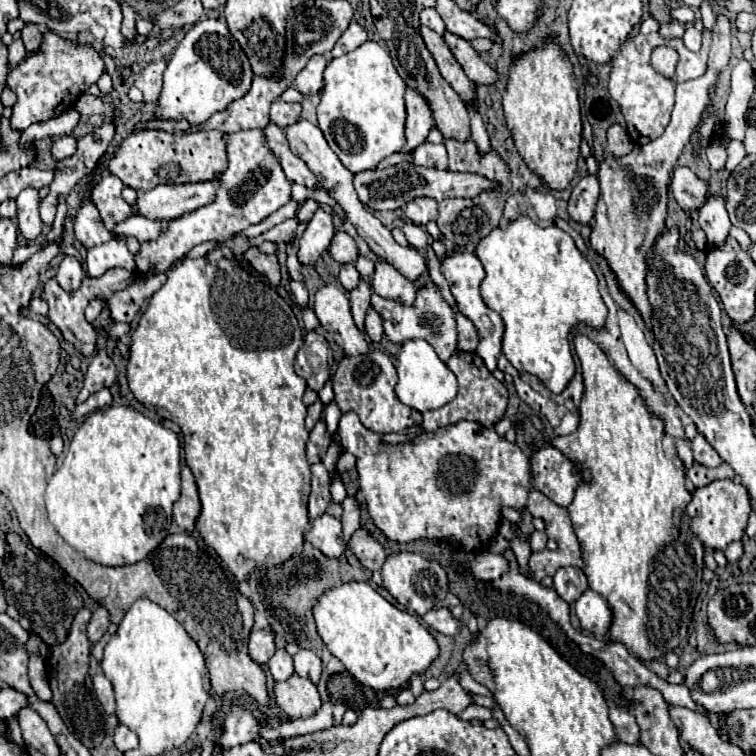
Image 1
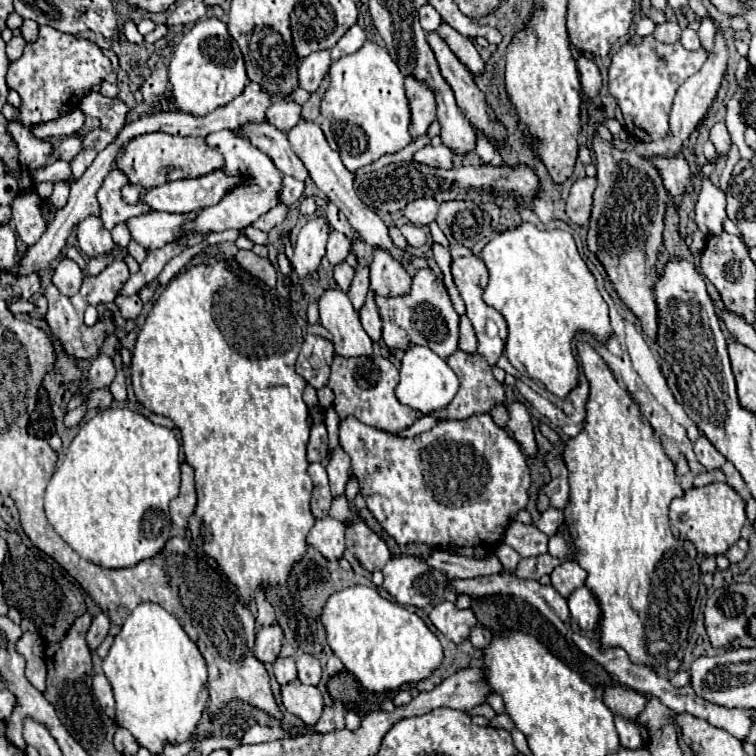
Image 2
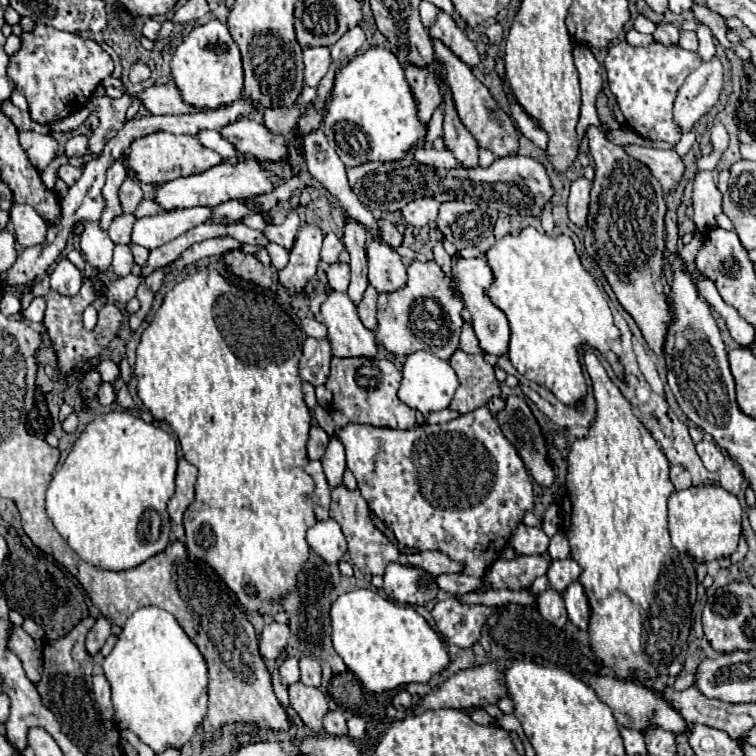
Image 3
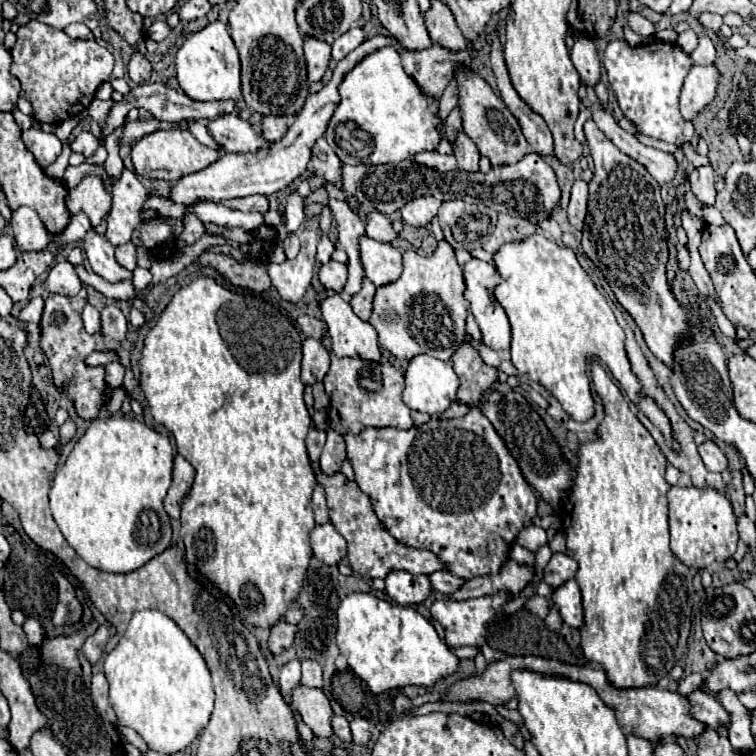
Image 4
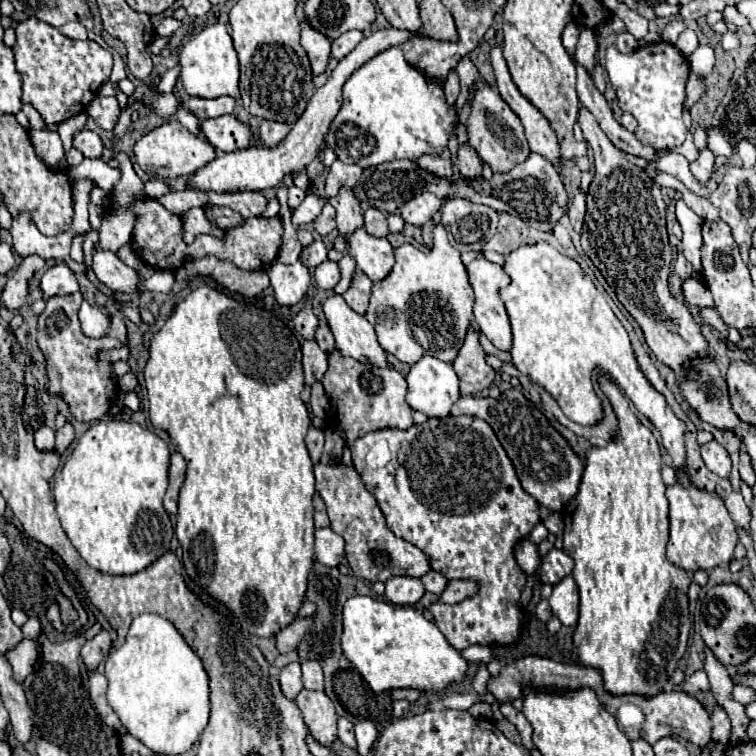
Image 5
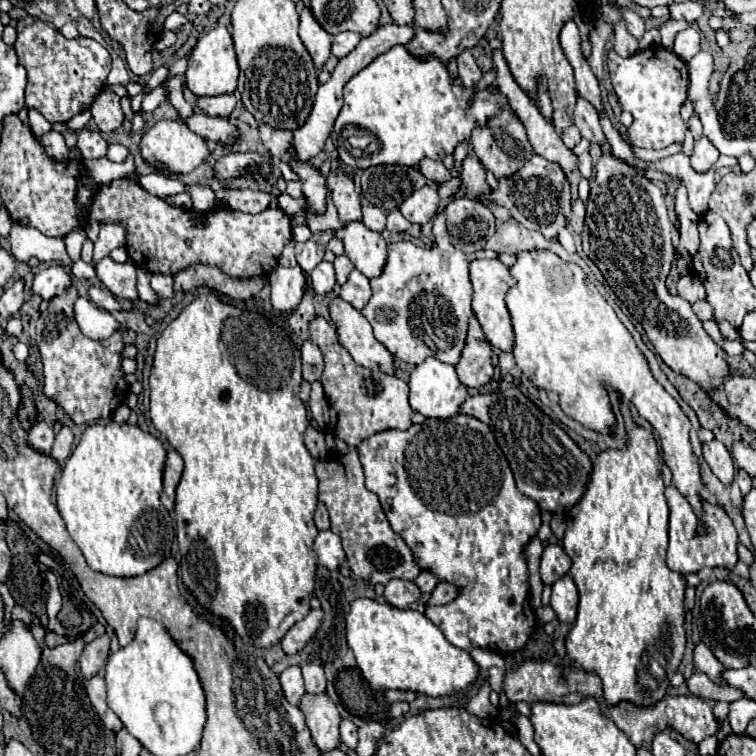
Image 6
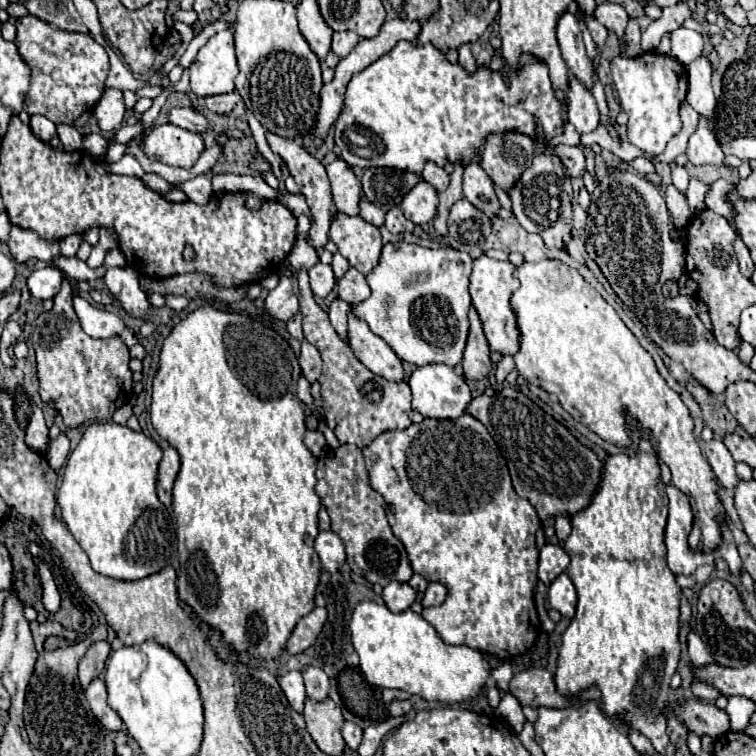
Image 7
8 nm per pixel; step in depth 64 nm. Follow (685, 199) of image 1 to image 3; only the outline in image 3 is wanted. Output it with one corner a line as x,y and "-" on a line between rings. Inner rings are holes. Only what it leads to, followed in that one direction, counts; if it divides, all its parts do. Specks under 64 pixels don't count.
628,144
628,146
624,146
624,150
632,158
636,158
638,162
642,162
650,168
650,172
660,182
664,192
674,190
678,180
684,174
684,162
674,150
654,150
654,148
636,146
636,144

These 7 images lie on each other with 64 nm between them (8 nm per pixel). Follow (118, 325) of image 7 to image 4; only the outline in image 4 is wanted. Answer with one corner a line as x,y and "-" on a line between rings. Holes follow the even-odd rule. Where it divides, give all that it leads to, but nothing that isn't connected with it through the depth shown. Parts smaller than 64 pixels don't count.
90,304
84,306
84,310
82,310
82,322
84,322
84,328
86,328
88,334
100,332
100,316
98,316
98,312
96,312
94,306
90,306

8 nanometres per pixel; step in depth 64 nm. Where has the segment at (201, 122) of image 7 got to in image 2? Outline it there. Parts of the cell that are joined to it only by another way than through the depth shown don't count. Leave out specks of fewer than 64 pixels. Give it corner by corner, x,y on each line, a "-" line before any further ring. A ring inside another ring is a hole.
268,122
244,124
244,128
236,128
232,132
236,132
236,136
248,136
248,140
252,140
252,146
260,148
260,152
264,152
276,164
276,168
282,170
282,174
288,174
298,180
306,180
308,176
306,166
292,152
292,146
284,132
276,130

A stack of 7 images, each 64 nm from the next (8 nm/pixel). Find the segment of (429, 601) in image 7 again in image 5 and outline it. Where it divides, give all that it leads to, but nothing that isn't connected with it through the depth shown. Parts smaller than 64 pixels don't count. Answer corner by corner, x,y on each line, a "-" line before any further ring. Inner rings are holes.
450,580
444,588
444,592
438,596
438,602
458,604
468,596
474,596
476,592
478,592
478,586
472,580

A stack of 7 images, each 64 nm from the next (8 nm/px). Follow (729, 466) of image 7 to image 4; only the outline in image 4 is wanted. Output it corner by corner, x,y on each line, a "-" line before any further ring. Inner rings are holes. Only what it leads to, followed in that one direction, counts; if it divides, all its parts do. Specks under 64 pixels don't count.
706,440
704,444
698,446
700,450
700,456
704,460
704,466
710,470
710,472
724,472
728,468
728,458
724,456
724,452
716,446
714,440

